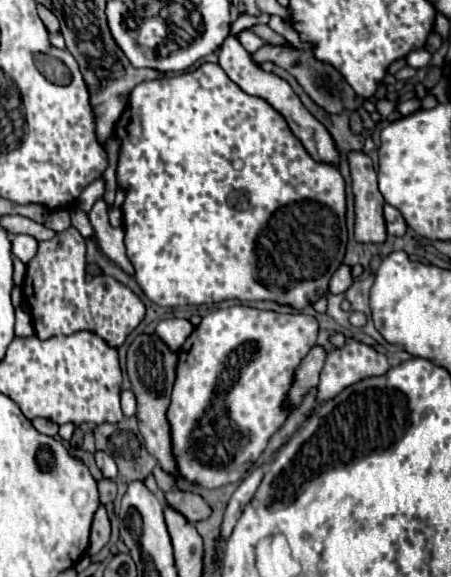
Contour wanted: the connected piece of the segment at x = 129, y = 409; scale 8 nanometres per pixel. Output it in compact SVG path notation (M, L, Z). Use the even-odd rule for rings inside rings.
M122 391L120 395L120 401L122 401L122 411L126 417L132 417L136 413L136 397L132 391Z

